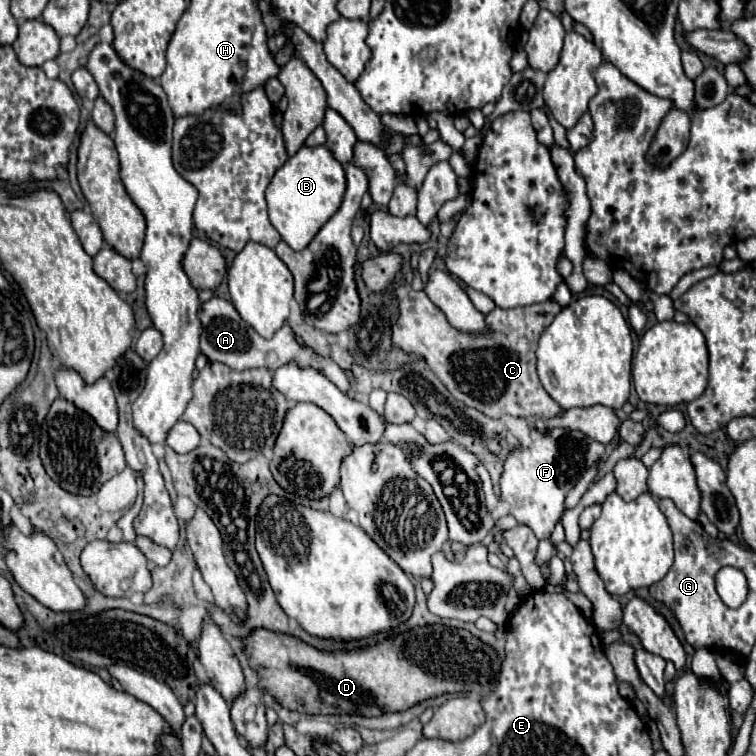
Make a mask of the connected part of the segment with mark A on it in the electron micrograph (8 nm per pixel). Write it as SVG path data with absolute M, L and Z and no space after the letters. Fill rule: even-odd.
M219 297L209 299L207 303L201 305L199 309L199 319L203 323L203 335L201 335L201 353L207 355L209 361L221 361L225 365L229 365L231 369L243 371L243 369L255 369L255 367L267 367L271 371L275 371L281 365L287 365L291 361L295 361L301 369L305 367L313 367L315 371L323 373L331 383L335 383L347 397L355 397L357 393L353 391L349 379L345 377L343 369L329 357L319 355L317 351L313 351L307 345L299 345L295 339L295 331L285 325L283 329L279 329L279 333L275 333L275 337L271 339L263 339L259 337L259 333L255 333L255 329L251 329L241 317L239 313L235 313L235 307Z

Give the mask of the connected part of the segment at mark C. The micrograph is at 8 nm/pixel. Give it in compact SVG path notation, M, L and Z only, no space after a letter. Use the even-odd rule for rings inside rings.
M379 253L363 261L361 277L371 293L385 295L391 293L399 305L399 321L393 329L393 345L409 355L419 355L425 359L429 369L439 377L447 391L467 407L473 407L487 417L499 419L503 415L517 417L537 417L549 419L559 415L563 409L551 401L537 377L537 343L539 335L551 325L561 307L555 301L545 301L527 307L499 309L495 307L487 317L491 325L491 337L475 337L451 329L443 313L431 303L425 291L413 291L411 285L399 277L403 269L403 257L399 253Z

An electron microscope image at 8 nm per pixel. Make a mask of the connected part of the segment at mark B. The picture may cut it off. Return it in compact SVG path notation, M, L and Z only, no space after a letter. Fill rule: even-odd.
M301 147L297 155L289 157L287 163L275 173L271 185L267 187L269 221L293 251L303 251L339 209L343 193L345 169L339 161L335 161L327 147Z

